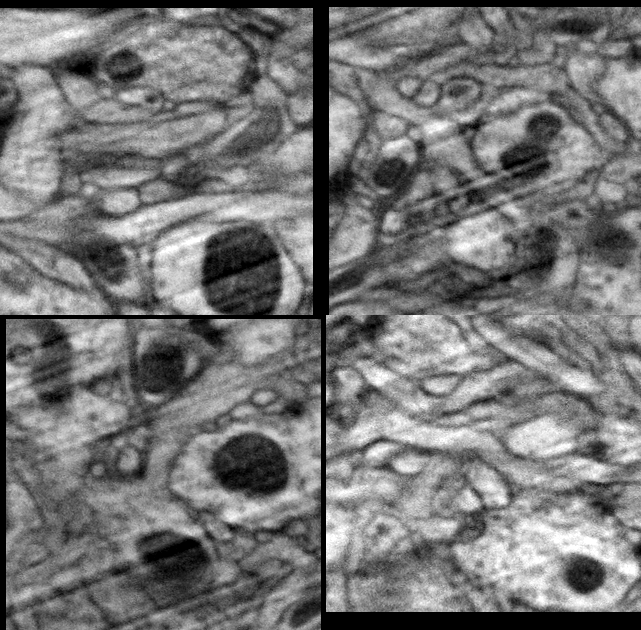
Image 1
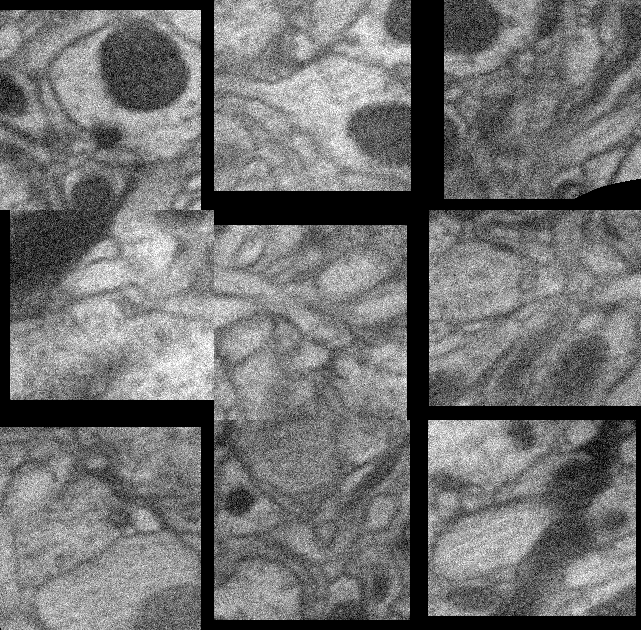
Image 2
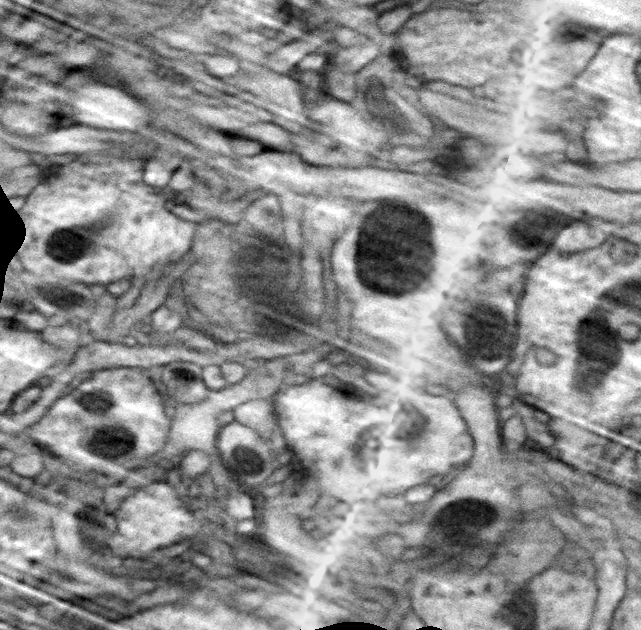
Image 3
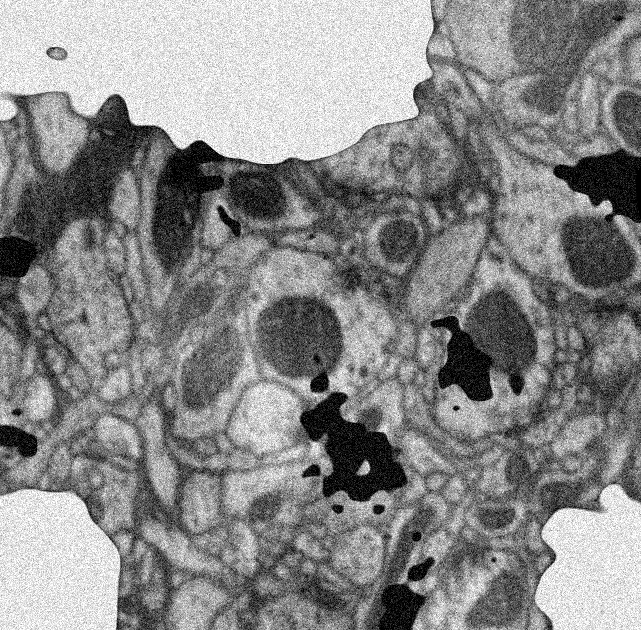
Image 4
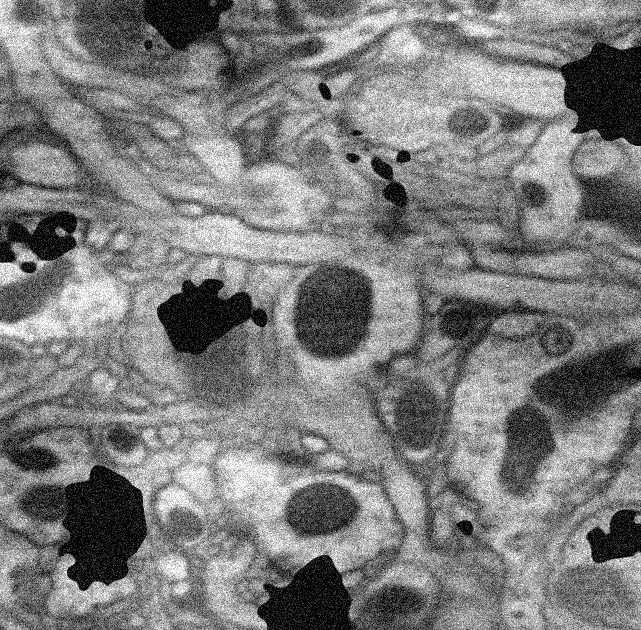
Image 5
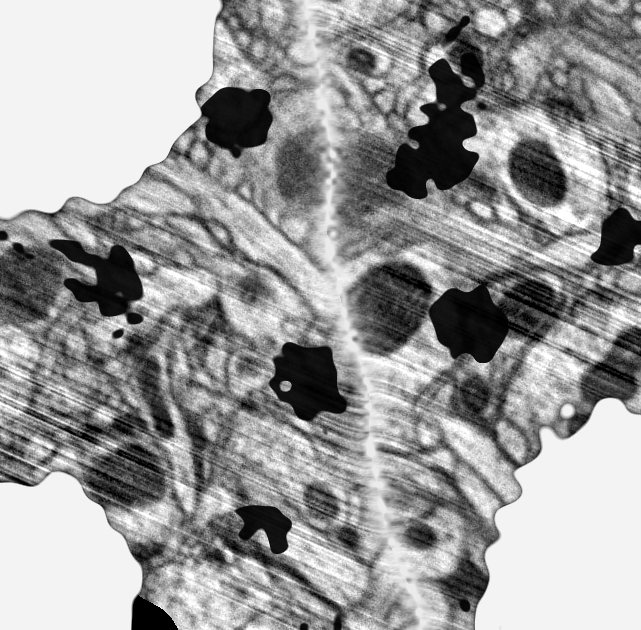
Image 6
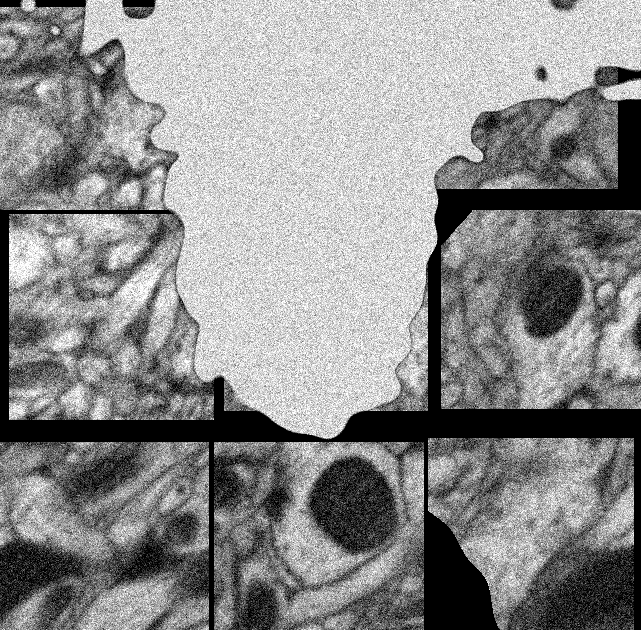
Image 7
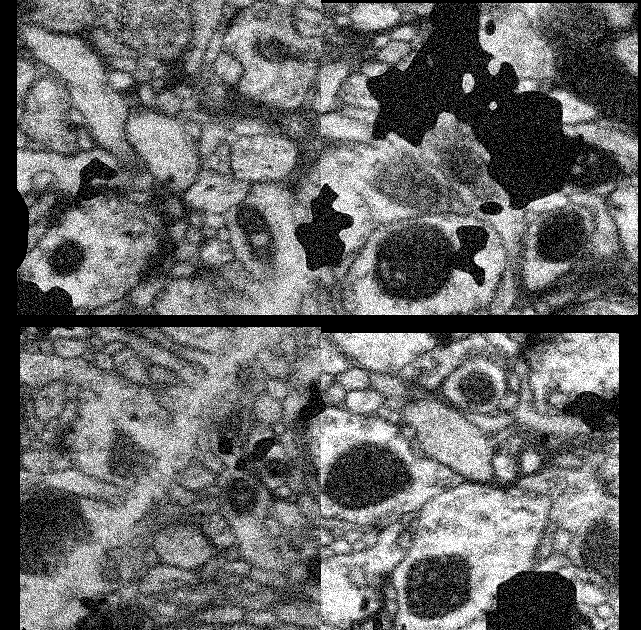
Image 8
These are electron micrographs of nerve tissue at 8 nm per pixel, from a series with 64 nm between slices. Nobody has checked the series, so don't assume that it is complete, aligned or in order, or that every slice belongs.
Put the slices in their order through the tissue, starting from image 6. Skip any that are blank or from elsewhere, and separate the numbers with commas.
6, 5, 3, 1, 7, 2, 4, 8

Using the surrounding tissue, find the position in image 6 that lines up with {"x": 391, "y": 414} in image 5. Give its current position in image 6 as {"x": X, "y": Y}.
{"x": 506, "y": 288}

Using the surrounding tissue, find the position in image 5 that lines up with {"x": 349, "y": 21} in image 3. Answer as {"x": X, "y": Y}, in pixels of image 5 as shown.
{"x": 293, "y": 85}

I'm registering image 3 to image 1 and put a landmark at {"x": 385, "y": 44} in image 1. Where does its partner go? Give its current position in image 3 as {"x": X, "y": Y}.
{"x": 260, "y": 331}

